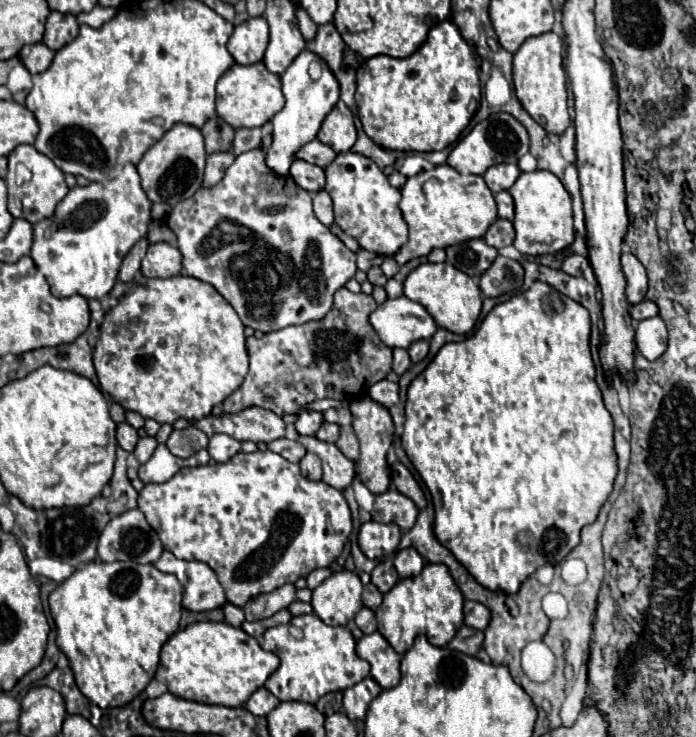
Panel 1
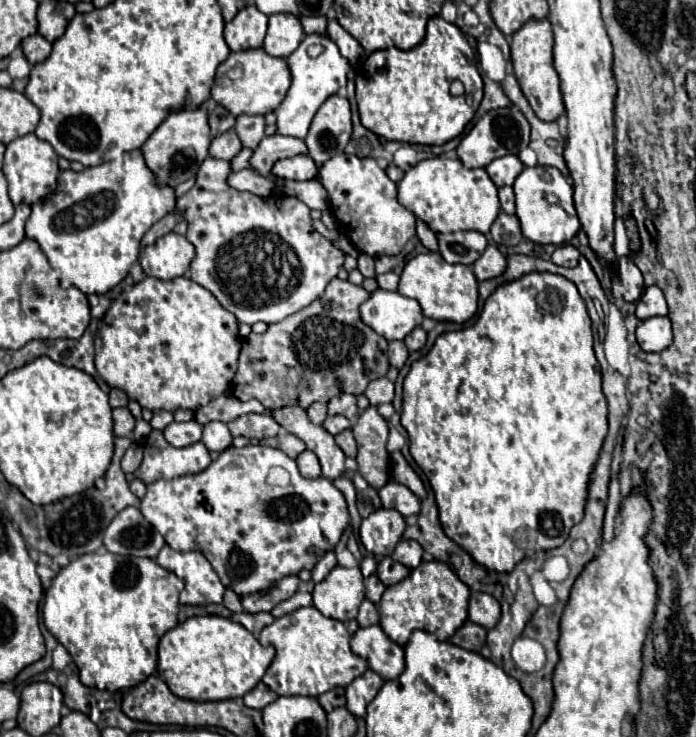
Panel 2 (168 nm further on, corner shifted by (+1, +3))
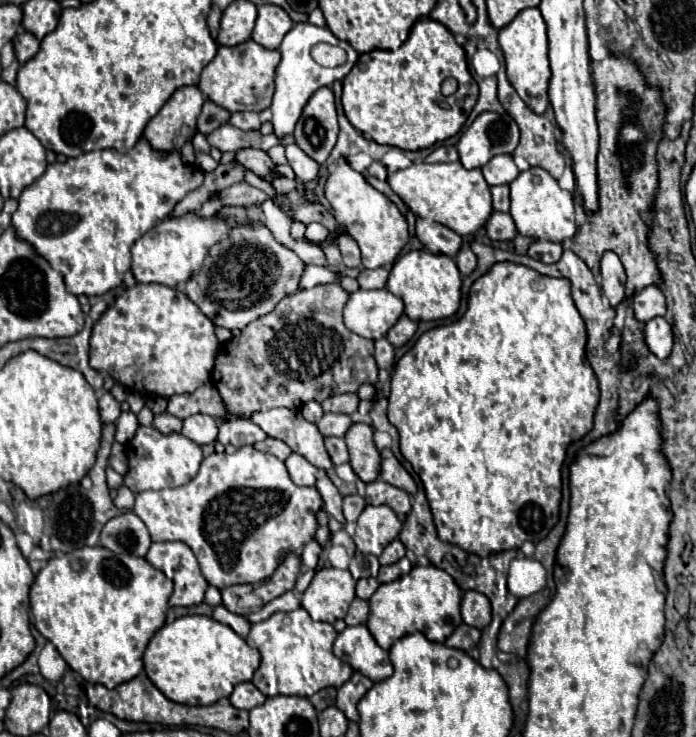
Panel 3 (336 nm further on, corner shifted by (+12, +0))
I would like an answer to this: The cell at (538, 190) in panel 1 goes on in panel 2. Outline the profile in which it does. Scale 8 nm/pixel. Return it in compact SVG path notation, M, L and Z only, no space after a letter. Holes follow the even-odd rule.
M541 165L525 167L515 179L513 191L517 197L517 217L521 221L521 231L525 239L541 245L549 245L549 243L561 245L561 243L569 243L581 229L581 223L573 207L573 187L559 173L559 169L541 167Z

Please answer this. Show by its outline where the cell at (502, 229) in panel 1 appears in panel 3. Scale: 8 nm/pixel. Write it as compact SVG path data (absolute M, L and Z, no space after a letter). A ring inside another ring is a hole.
M492 212L486 224L486 232L490 240L512 240L518 234L512 216L506 212Z

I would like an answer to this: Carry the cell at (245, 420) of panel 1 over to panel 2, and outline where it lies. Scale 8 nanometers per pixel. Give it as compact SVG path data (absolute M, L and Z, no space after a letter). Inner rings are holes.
M249 413L241 415L227 423L233 437L243 435L247 439L263 439L263 437L277 437L279 435L279 423L263 413Z

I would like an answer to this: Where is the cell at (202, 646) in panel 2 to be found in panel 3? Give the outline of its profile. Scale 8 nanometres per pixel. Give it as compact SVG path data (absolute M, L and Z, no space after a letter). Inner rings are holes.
M182 616L176 618L172 624L164 624L148 642L148 648L144 652L144 670L150 678L150 682L164 692L172 702L200 706L200 704L214 704L220 698L228 698L236 684L252 680L256 668L260 666L260 652L256 648L250 648L232 628L226 624L220 624L208 616Z

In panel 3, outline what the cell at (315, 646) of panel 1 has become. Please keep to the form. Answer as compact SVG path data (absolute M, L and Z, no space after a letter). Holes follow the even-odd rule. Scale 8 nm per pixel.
M304 608L292 612L276 612L268 620L252 624L246 642L262 656L260 668L254 672L252 684L264 696L294 694L312 696L322 688L340 688L352 676L352 666L332 654L332 644L338 632L328 622L316 622Z

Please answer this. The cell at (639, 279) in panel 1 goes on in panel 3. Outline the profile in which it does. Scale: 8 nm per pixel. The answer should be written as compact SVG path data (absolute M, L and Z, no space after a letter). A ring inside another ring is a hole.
M606 252L600 260L600 276L602 276L602 292L610 300L612 306L618 306L624 300L624 284L626 274L620 258L614 252Z

